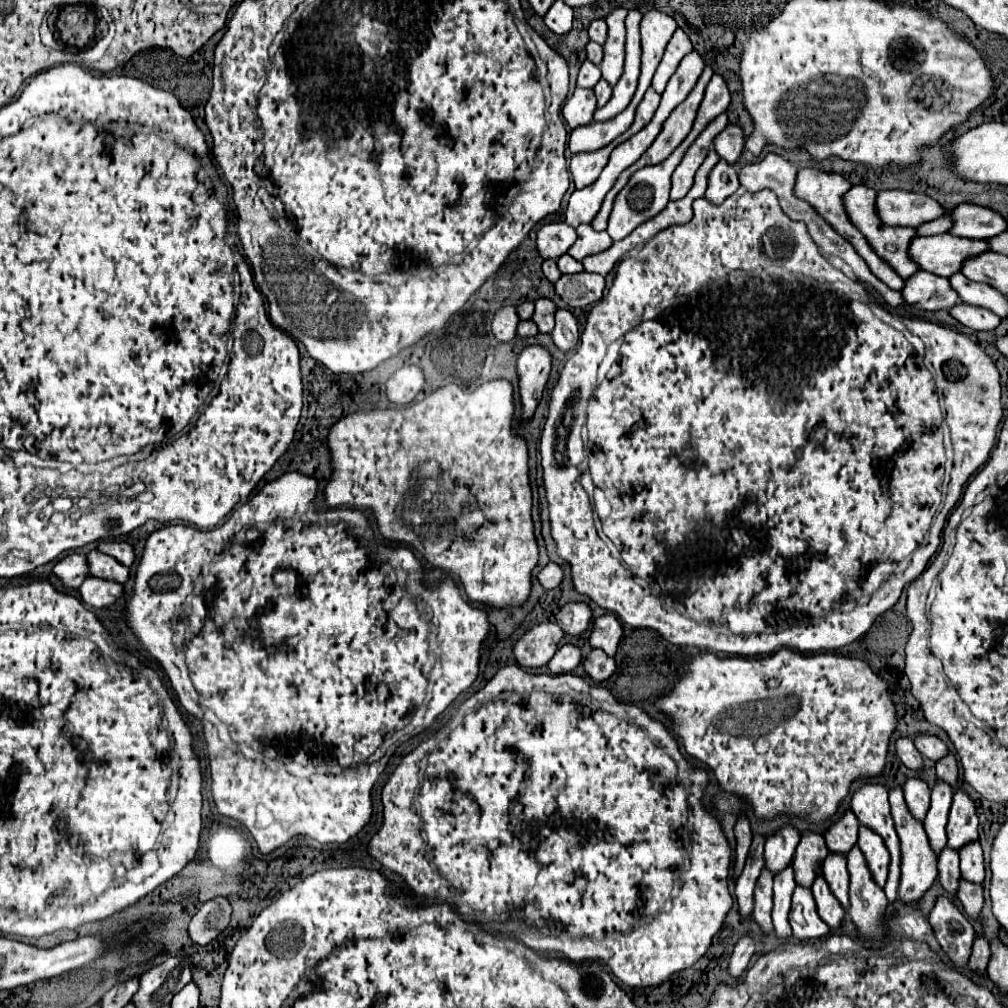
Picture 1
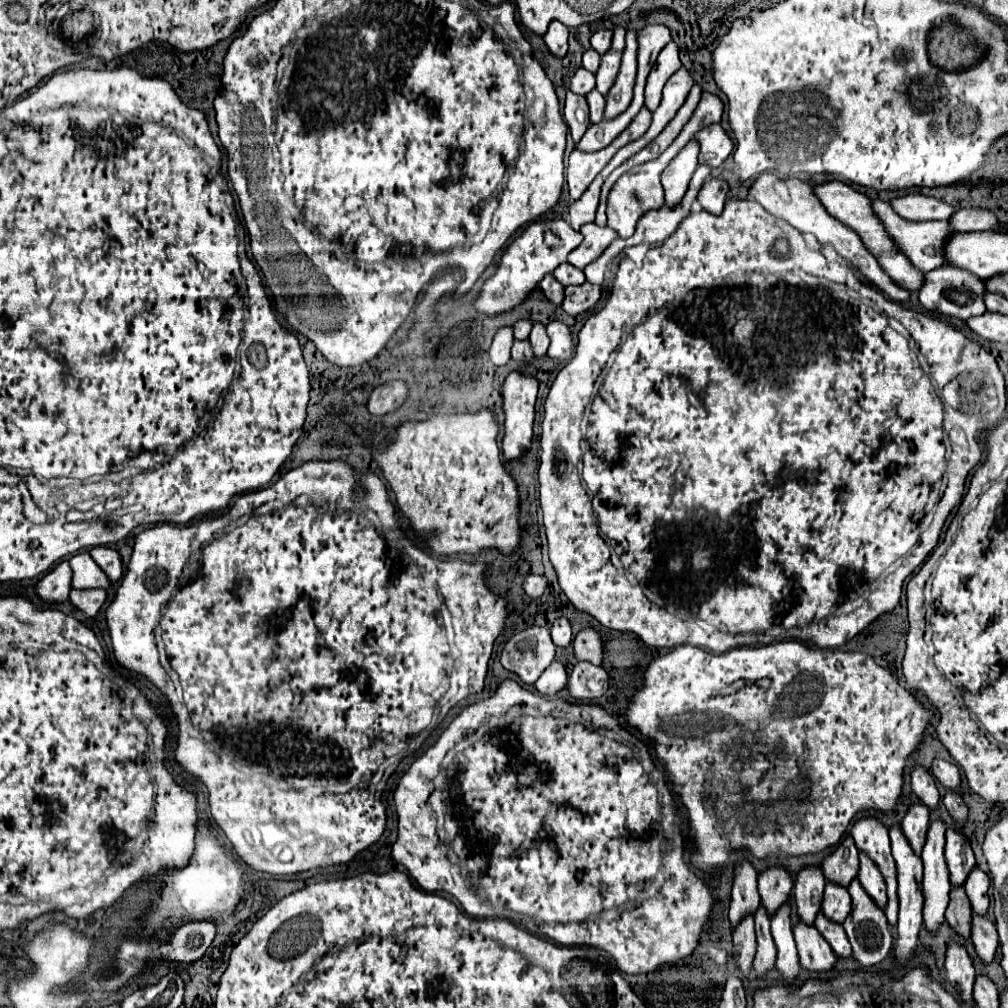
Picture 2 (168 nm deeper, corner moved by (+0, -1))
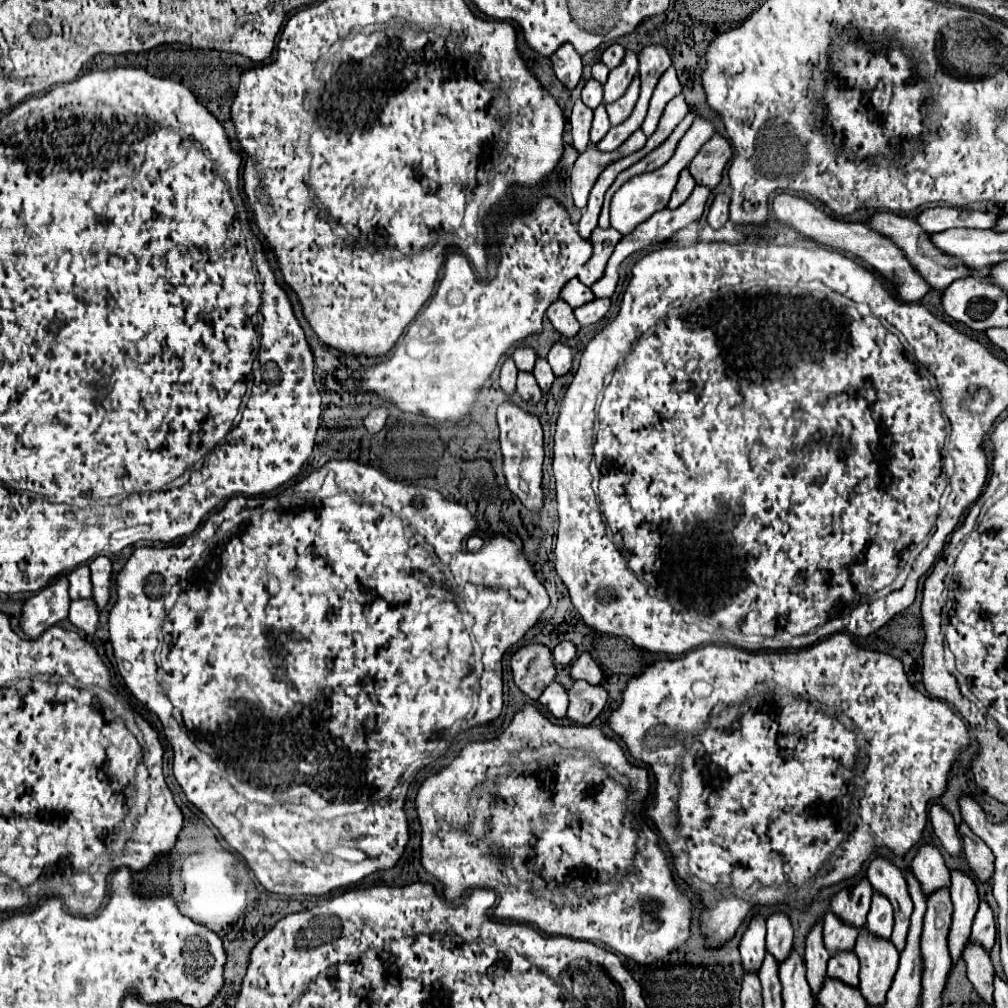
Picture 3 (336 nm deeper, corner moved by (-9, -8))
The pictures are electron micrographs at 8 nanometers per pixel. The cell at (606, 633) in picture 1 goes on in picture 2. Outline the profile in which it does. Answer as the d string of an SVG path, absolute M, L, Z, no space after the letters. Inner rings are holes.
M585 628L575 636L573 650L575 650L575 658L581 662L591 662L595 666L601 664L603 642L599 640L599 634L593 628Z

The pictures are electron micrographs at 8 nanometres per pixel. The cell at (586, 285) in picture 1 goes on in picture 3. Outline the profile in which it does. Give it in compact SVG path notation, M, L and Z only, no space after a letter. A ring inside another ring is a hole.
M594 299L592 303L584 303L584 305L576 307L574 317L578 319L578 323L582 327L586 327L586 325L600 321L606 315L608 307L610 307L610 299Z

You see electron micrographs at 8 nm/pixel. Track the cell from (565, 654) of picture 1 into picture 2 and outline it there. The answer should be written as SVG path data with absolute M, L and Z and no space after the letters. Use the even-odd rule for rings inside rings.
M553 662L553 664L539 676L539 680L537 680L533 686L535 686L535 690L537 690L541 696L555 696L555 694L559 694L559 692L565 688L565 682L567 682L567 674L565 674L563 664Z

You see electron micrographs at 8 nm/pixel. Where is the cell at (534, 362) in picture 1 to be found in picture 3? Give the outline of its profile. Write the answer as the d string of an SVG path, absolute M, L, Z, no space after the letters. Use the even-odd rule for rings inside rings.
M510 399L498 407L498 425L500 425L500 445L504 457L504 473L508 481L508 489L532 511L542 507L542 463L544 463L544 449L542 449L542 425L540 419L512 403Z

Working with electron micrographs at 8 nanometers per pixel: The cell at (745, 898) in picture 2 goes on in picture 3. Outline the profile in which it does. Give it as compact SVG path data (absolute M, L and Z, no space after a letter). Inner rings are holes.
M756 913L750 919L748 929L744 931L740 939L740 955L742 955L742 965L744 971L758 971L764 955L766 955L766 919L764 915Z

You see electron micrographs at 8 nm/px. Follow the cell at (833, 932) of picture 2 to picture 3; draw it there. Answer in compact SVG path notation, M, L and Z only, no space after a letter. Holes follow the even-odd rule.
M836 951L828 961L828 975L836 975L836 979L844 979L844 983L852 983L858 987L858 957L854 951Z

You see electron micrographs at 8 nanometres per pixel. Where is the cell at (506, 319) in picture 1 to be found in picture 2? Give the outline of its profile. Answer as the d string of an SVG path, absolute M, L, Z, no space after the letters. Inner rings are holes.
M501 328L495 338L493 344L489 348L489 356L491 362L495 366L505 366L511 358L511 346L513 346L513 328Z

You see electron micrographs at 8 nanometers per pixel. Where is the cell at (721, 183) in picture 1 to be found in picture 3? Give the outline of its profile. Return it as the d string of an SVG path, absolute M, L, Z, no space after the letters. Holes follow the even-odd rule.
M716 195L710 209L708 209L708 223L712 225L712 229L720 229L724 227L724 223L730 219L728 215L728 205L730 205L730 197L728 195Z

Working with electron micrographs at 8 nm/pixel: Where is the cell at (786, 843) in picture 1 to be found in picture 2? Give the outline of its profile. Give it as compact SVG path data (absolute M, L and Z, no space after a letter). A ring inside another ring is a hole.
M769 868L759 876L759 896L761 906L765 908L767 916L775 916L777 908L789 900L793 890L793 880L783 868Z

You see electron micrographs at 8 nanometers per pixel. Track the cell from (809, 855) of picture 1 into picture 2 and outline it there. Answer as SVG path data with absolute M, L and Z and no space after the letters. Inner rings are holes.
M811 866L799 872L793 894L797 900L797 914L803 924L809 924L809 926L815 924L815 916L823 900L823 888L825 888L825 878L821 868Z

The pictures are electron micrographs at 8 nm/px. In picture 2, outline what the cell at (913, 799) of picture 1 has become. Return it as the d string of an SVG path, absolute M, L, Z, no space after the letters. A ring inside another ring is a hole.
M913 804L901 824L901 830L917 856L921 856L927 838L927 828L929 828L929 810L923 804Z

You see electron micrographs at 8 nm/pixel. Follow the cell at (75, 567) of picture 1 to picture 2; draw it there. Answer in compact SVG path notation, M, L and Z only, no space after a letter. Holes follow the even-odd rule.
M67 562L57 564L49 574L45 574L37 586L35 586L37 596L45 604L61 604L69 598L71 592L71 568Z

